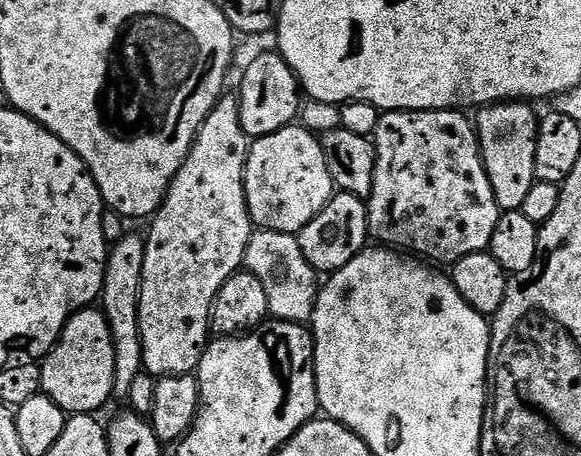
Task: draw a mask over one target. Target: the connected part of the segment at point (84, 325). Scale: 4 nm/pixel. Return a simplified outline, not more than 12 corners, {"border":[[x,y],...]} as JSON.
{"border":[[103,309],[77,310],[40,366],[64,413],[95,415],[116,389]]}

